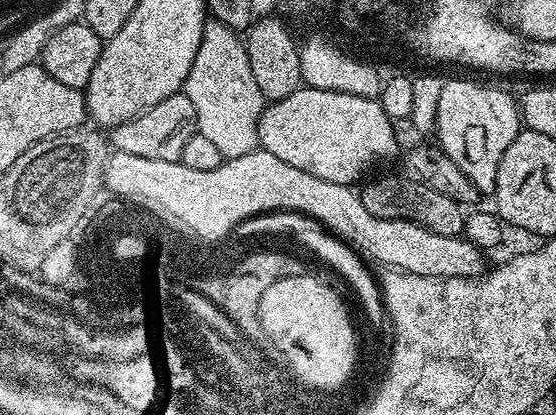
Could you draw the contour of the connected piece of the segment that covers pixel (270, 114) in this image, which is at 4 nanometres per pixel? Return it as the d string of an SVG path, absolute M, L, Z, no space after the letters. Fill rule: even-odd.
M302 86L300 91L291 93L286 99L270 102L262 110L261 119L257 122L257 141L260 150L275 153L279 161L287 161L287 165L295 165L295 169L303 169L303 173L323 177L323 181L353 185L361 175L361 163L389 159L396 153L397 135L393 127L394 120L383 113L376 98Z

